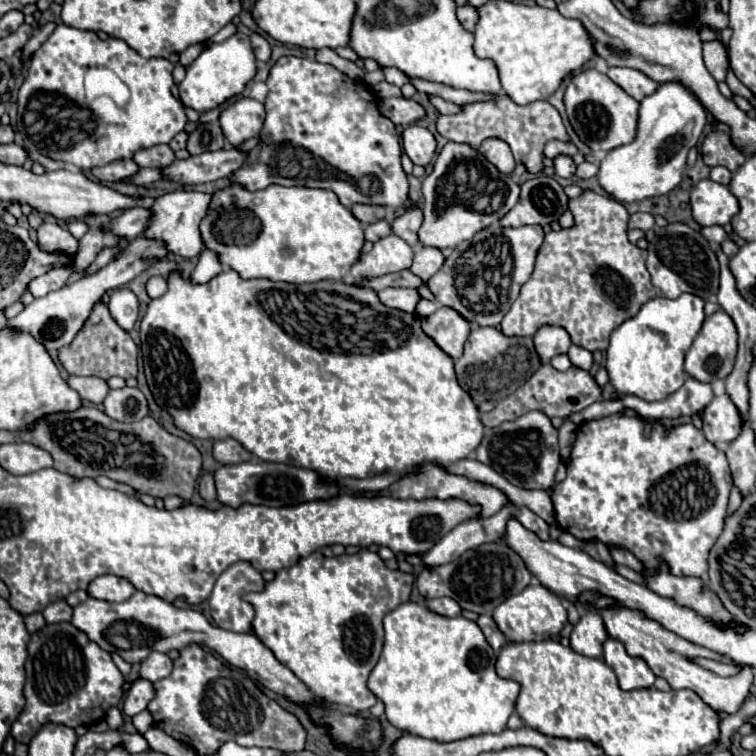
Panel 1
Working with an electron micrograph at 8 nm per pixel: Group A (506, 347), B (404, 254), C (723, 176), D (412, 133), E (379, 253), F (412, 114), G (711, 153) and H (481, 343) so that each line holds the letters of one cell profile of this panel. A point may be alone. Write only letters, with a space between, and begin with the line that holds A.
A H
B E
C
D
F
G

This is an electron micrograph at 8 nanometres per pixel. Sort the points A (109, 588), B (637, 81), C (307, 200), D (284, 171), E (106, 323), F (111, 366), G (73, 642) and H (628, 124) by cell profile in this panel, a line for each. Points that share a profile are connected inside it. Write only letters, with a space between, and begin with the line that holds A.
A
B
C
D
E F
G
H

